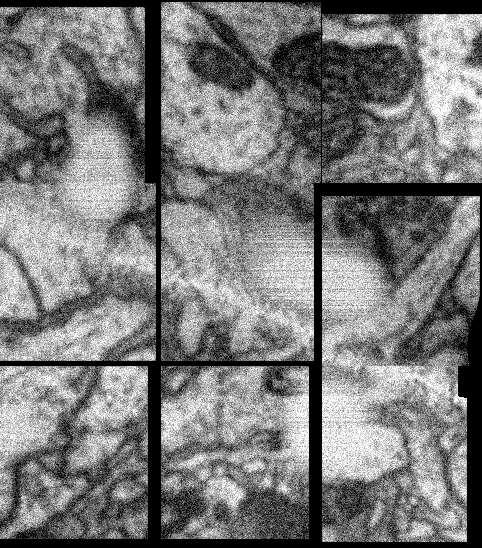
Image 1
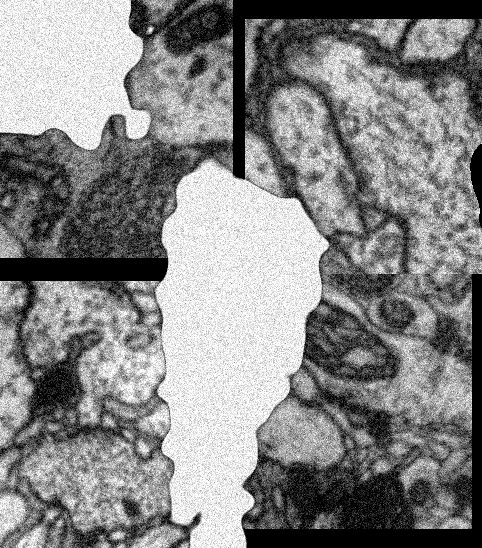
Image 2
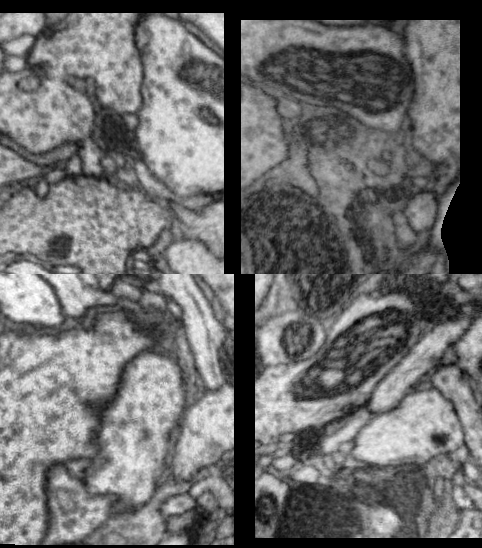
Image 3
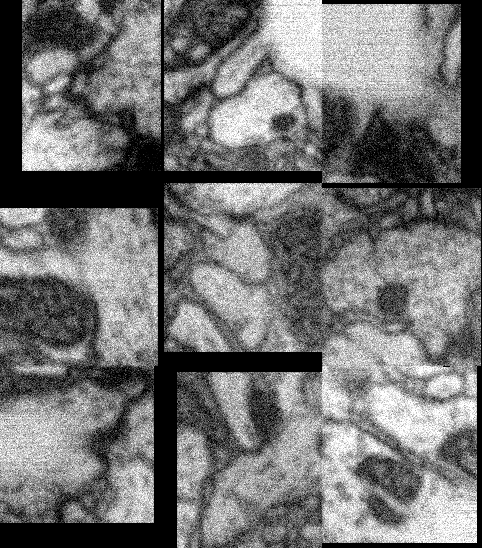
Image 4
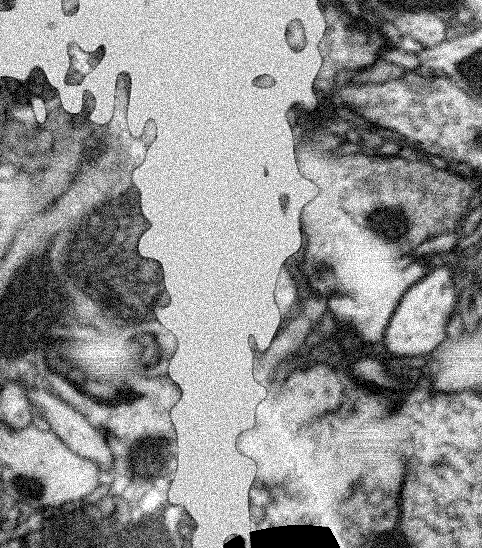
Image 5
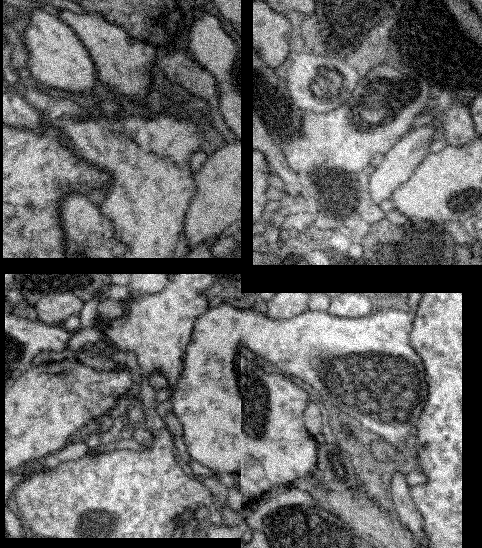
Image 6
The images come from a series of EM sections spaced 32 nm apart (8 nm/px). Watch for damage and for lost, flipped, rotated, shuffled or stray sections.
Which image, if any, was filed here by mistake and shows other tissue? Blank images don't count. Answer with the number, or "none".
none

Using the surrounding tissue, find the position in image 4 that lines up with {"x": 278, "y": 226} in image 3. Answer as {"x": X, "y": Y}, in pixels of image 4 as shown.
{"x": 303, "y": 247}

